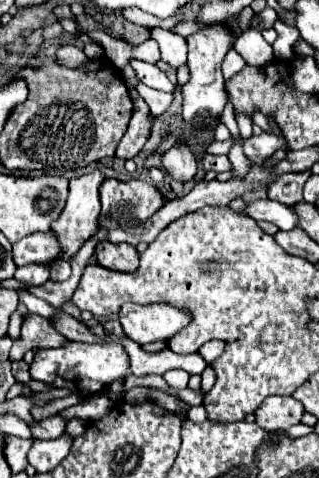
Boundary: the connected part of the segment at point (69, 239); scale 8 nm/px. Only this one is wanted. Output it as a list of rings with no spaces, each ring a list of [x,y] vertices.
[[[95,169],[95,171],[91,171],[91,173],[85,173],[85,175],[81,175],[81,177],[71,179],[67,205],[65,205],[63,213],[59,215],[59,219],[57,219],[57,221],[53,223],[53,227],[51,227],[51,229],[57,233],[57,237],[59,237],[59,243],[61,243],[61,249],[63,249],[63,255],[61,255],[63,259],[73,257],[73,255],[81,249],[81,245],[99,231],[99,223],[97,223],[99,211],[101,211],[99,185],[103,183],[103,179],[105,179],[105,175],[103,175],[99,169]]]

